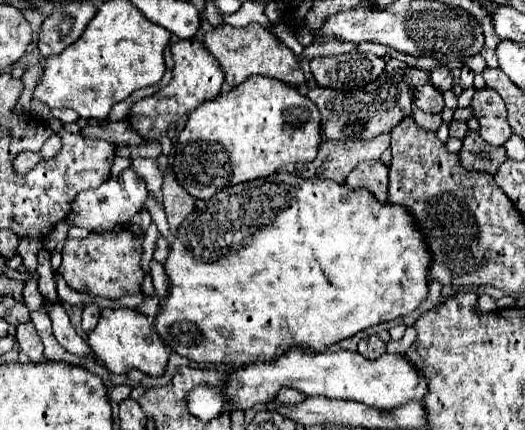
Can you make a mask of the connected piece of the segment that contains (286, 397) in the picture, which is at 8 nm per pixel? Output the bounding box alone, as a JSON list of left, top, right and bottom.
[276,388,306,404]

